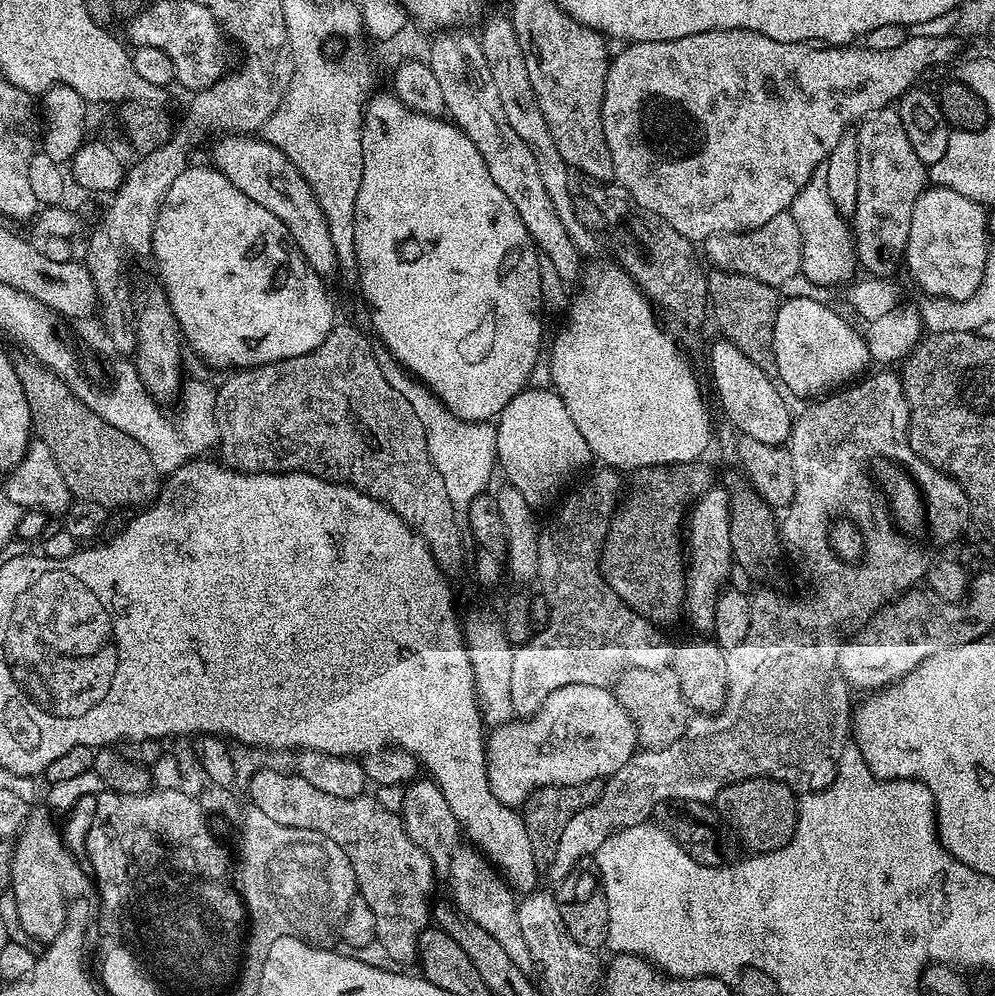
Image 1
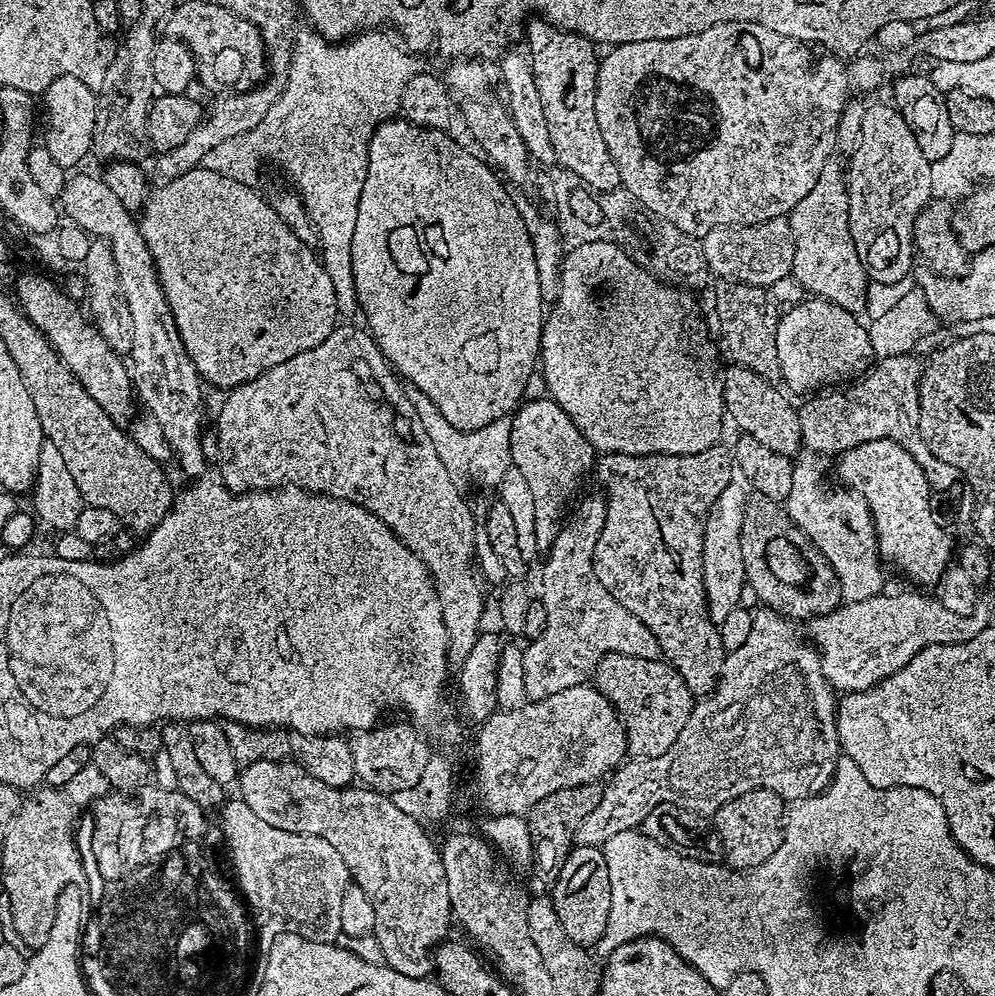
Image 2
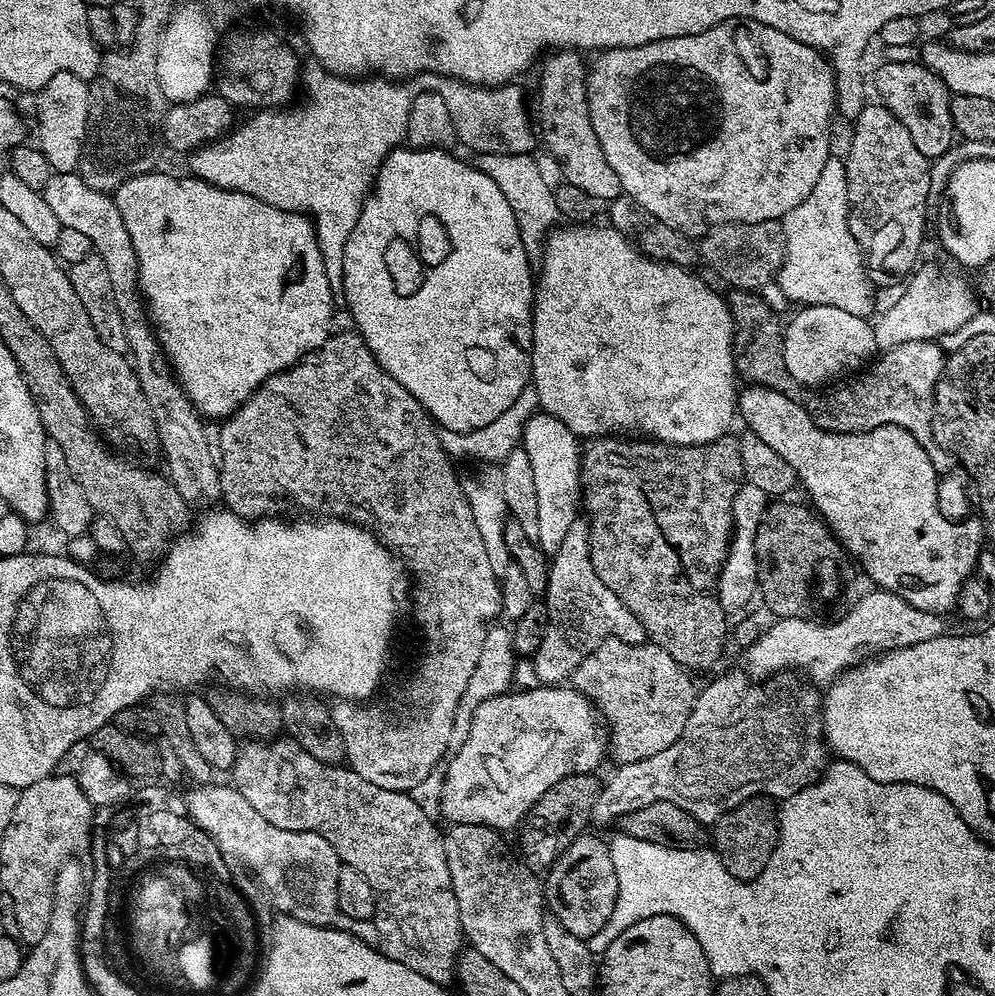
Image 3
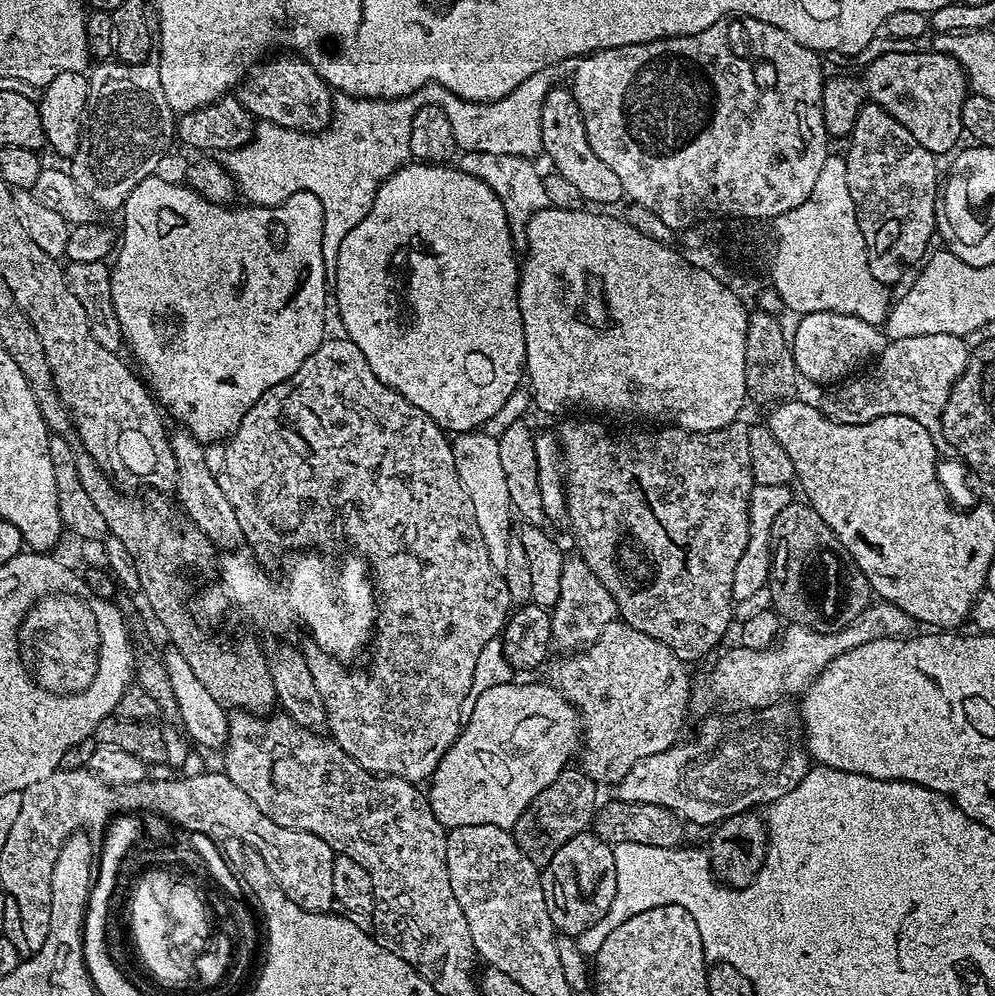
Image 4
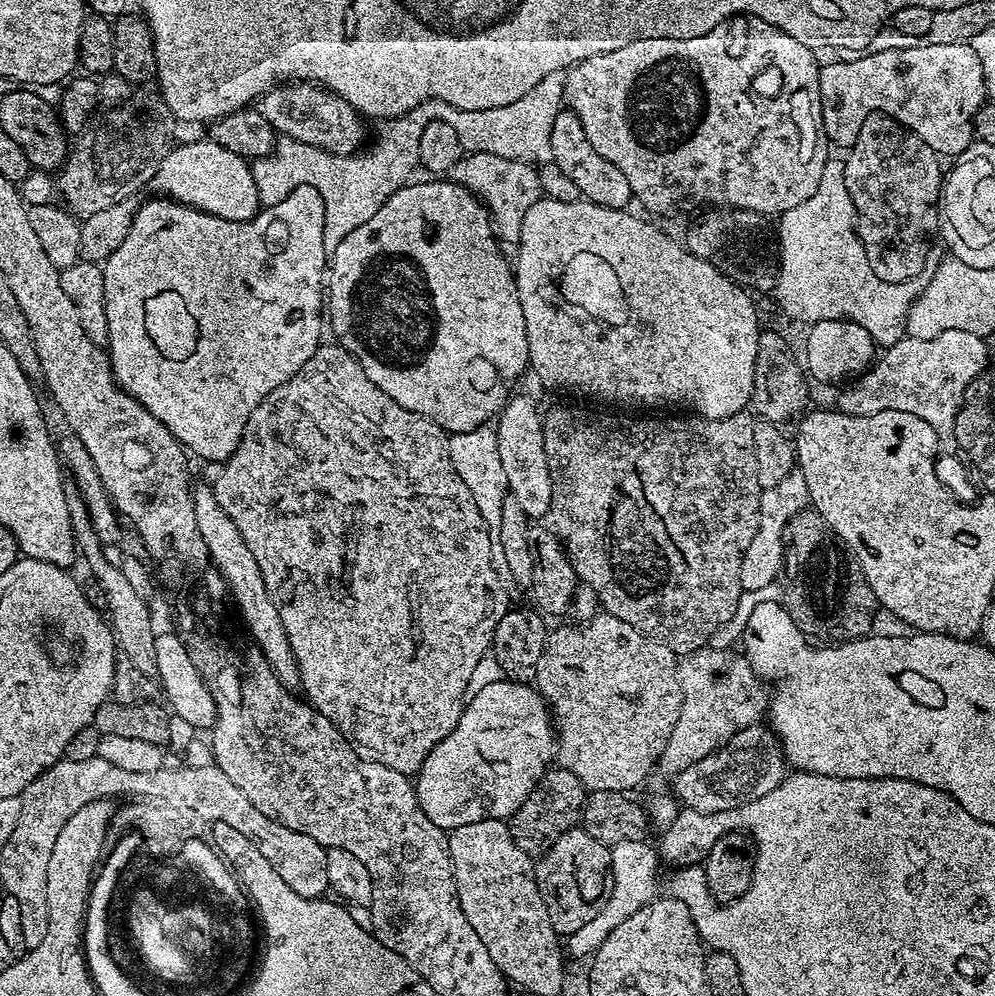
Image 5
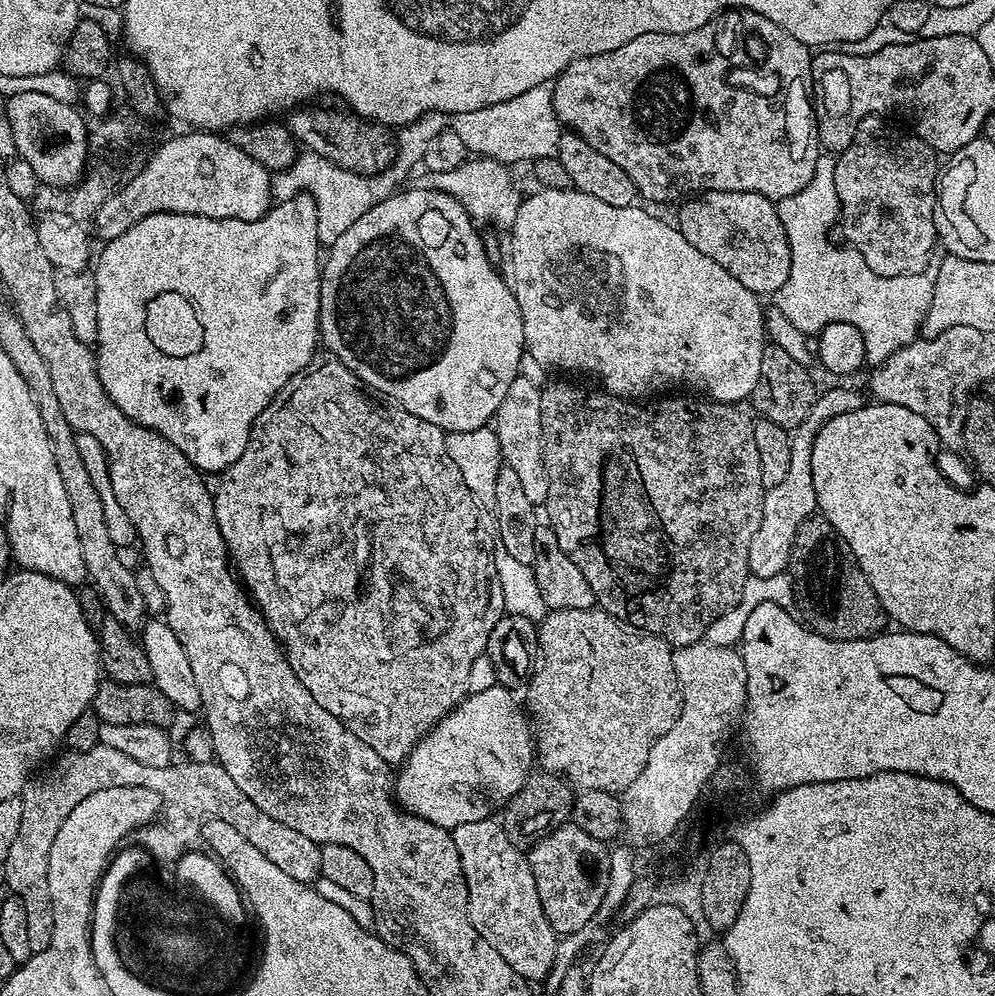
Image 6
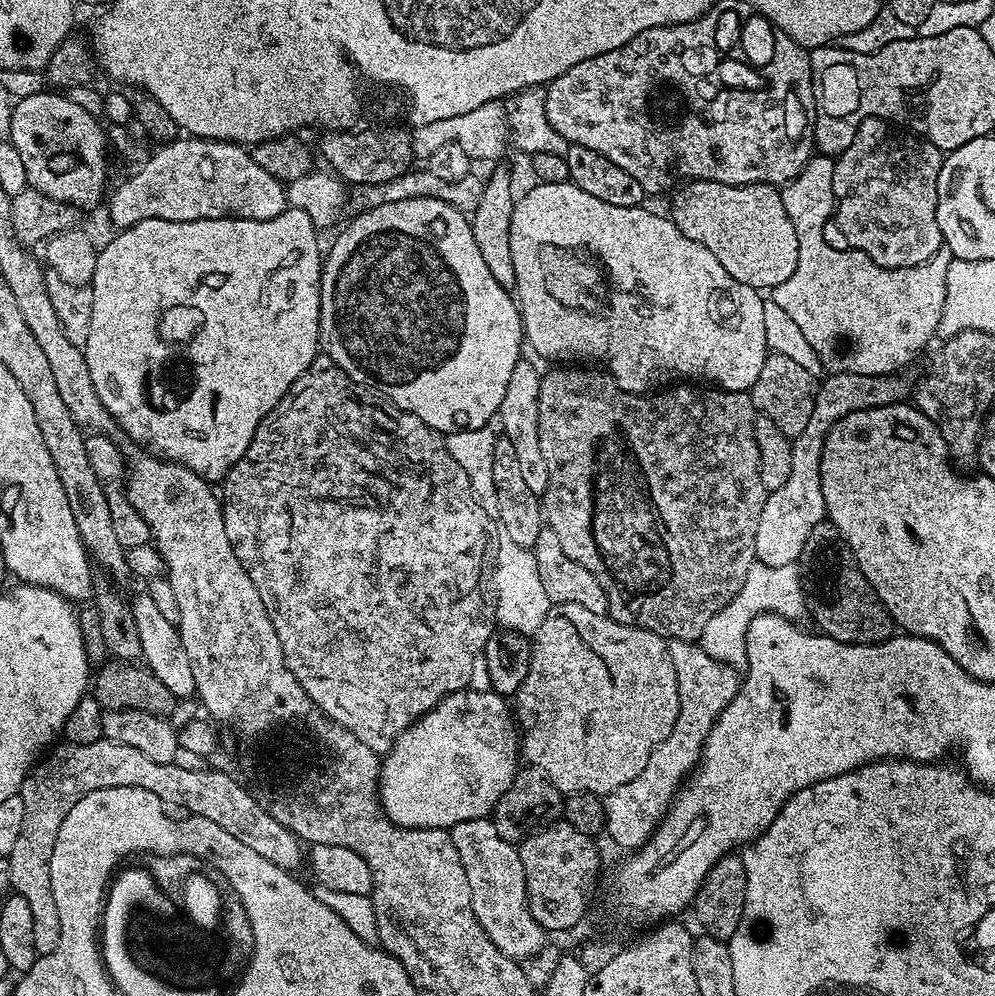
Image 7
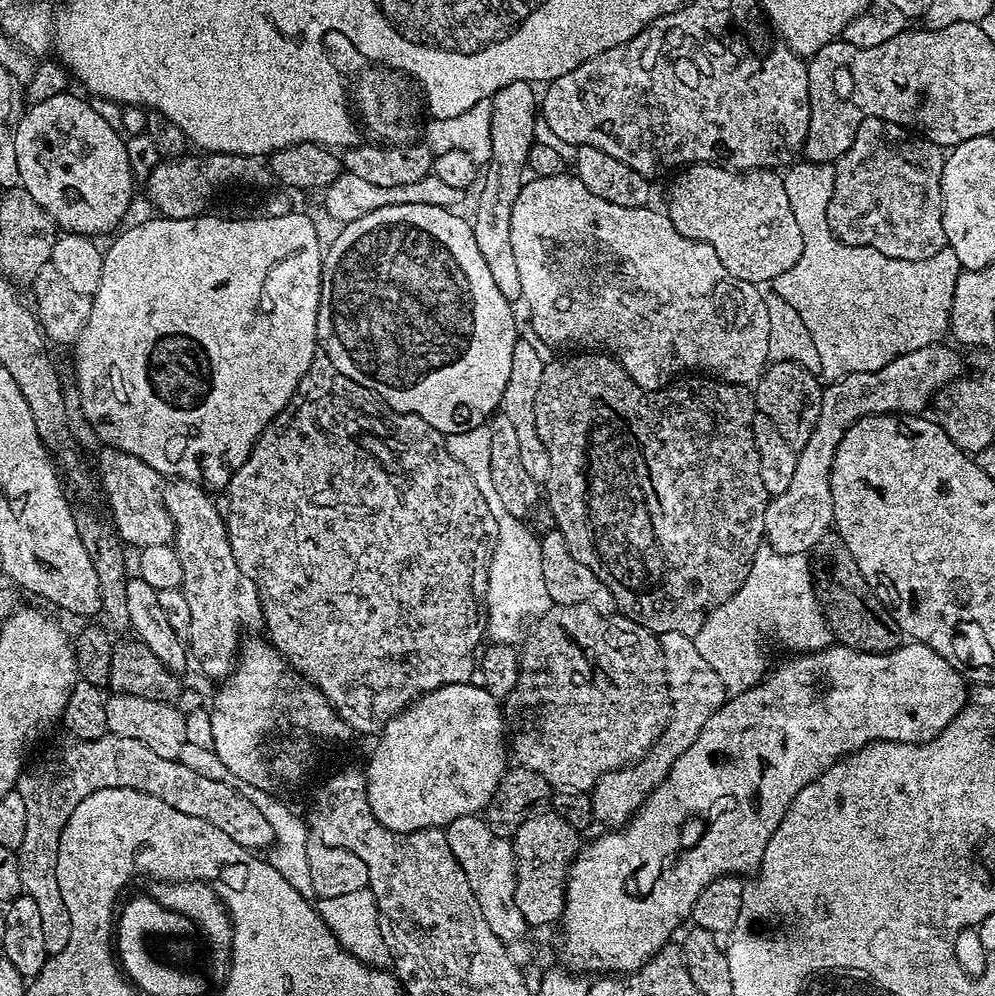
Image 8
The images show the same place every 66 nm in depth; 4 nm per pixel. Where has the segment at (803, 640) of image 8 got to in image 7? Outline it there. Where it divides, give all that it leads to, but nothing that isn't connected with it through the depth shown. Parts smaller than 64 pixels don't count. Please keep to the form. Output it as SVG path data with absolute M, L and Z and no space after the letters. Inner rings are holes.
M759 562L753 564L742 590L738 590L736 597L706 622L706 630L702 630L698 641L700 647L710 654L710 658L737 670L743 669L748 662L744 635L752 619L761 612L777 612L793 622L800 622L806 616L806 589L801 573L795 567L771 568Z

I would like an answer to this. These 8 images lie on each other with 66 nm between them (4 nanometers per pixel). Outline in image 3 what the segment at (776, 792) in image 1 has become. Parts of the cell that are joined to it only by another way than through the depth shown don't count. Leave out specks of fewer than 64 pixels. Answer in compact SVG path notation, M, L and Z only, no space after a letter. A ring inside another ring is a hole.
M752 796L734 810L721 812L712 830L711 843L720 855L722 866L726 866L726 870L736 880L753 880L768 868L776 849L776 840L780 836L777 805L767 796Z

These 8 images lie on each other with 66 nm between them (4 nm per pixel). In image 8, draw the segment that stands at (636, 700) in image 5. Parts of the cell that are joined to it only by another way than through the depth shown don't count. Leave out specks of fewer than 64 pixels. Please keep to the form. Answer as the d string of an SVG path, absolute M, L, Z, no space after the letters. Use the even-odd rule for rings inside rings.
M558 604L548 609L547 612L543 613L535 621L536 629L527 633L526 639L523 641L524 648L519 649L520 653L520 673L518 674L518 686L514 686L514 690L505 700L502 702L502 711L504 713L504 722L506 725L506 736L510 741L510 752L514 757L515 763L521 768L529 768L534 770L534 774L542 774L542 778L546 778L549 789L555 790L556 792L586 792L591 793L592 787L603 778L607 772L619 773L621 770L628 767L629 764L635 764L636 761L641 760L642 757L648 753L649 749L652 748L652 744L657 738L664 732L664 727L667 726L668 720L672 716L672 703L668 697L668 683L666 682L666 662L662 658L662 650L660 649L660 642L657 633L646 630L642 626L638 626L638 622L633 620L627 620L624 616L619 614L613 614L611 616L603 616L602 613L596 612L590 606L585 604Z

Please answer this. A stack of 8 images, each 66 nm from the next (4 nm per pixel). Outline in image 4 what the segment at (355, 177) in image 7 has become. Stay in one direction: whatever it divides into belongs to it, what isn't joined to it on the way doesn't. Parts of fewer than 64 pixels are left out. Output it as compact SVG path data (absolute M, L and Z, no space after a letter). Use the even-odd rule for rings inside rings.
M276 54L257 64L240 81L234 95L247 112L266 124L277 124L299 132L323 132L332 122L333 89L295 54Z

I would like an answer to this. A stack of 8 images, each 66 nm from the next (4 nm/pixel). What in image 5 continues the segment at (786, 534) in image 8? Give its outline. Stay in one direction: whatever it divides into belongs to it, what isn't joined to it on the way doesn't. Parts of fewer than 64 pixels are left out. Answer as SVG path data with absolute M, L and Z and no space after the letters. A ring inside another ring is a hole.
M798 470L786 474L786 478L782 478L782 482L778 482L778 486L761 491L758 530L754 533L754 538L750 538L750 546L746 546L746 554L742 558L740 587L745 593L760 592L763 588L770 587L779 576L782 576L786 547L784 531L790 518L794 518L808 507L806 478L802 478L802 474Z

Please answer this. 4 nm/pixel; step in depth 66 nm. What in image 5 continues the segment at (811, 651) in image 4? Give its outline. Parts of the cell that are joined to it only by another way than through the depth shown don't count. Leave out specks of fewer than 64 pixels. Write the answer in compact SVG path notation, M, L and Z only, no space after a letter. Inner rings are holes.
M705 646L697 652L681 655L678 663L682 710L662 757L662 768L664 764L669 774L681 772L699 760L707 760L734 734L753 727L759 721L756 719L766 712L766 692L760 689L761 681L752 673L747 655L736 650Z

